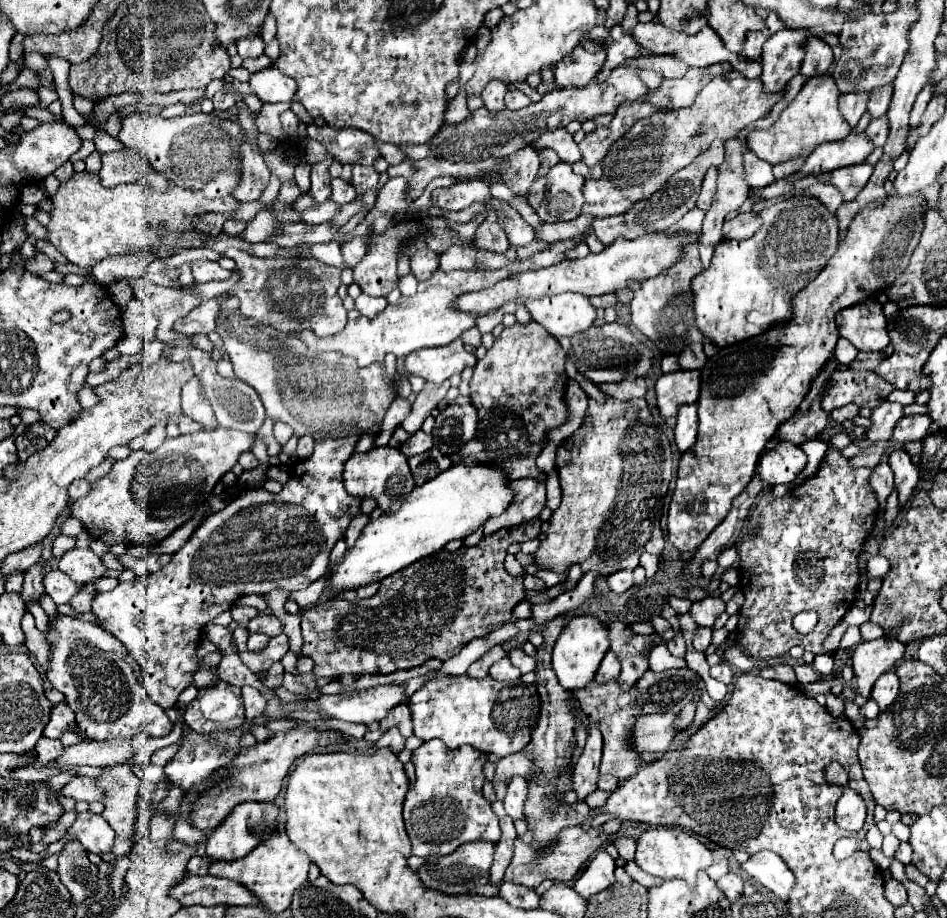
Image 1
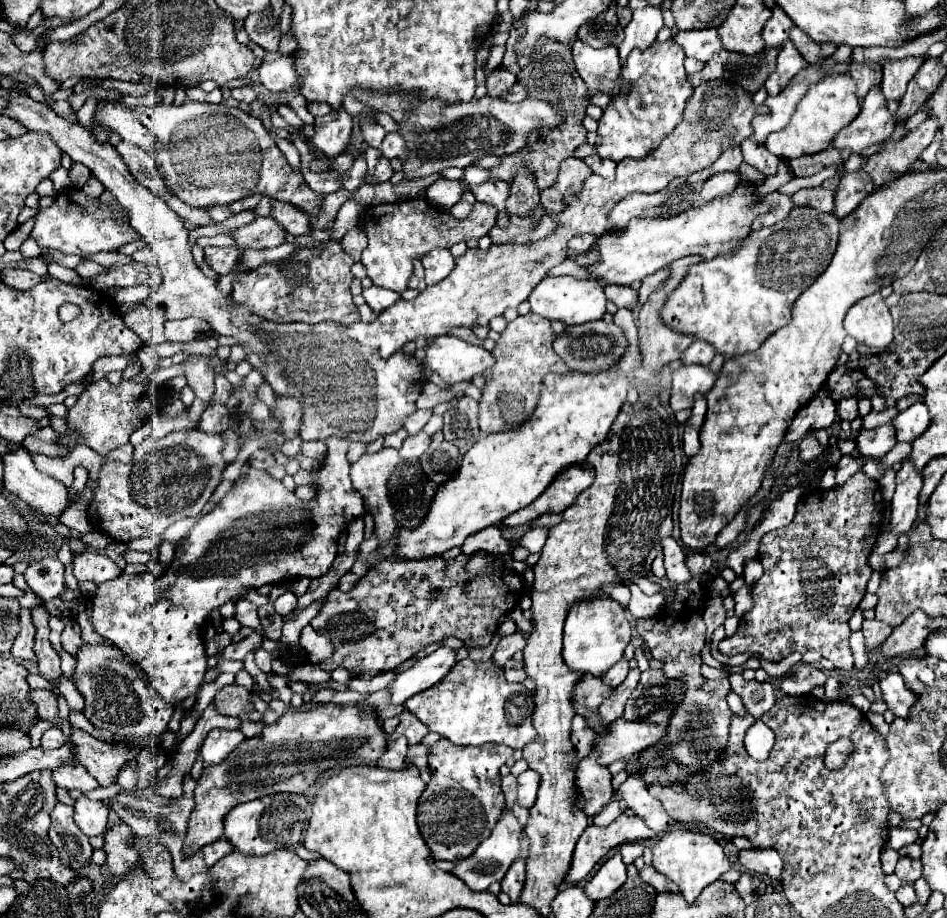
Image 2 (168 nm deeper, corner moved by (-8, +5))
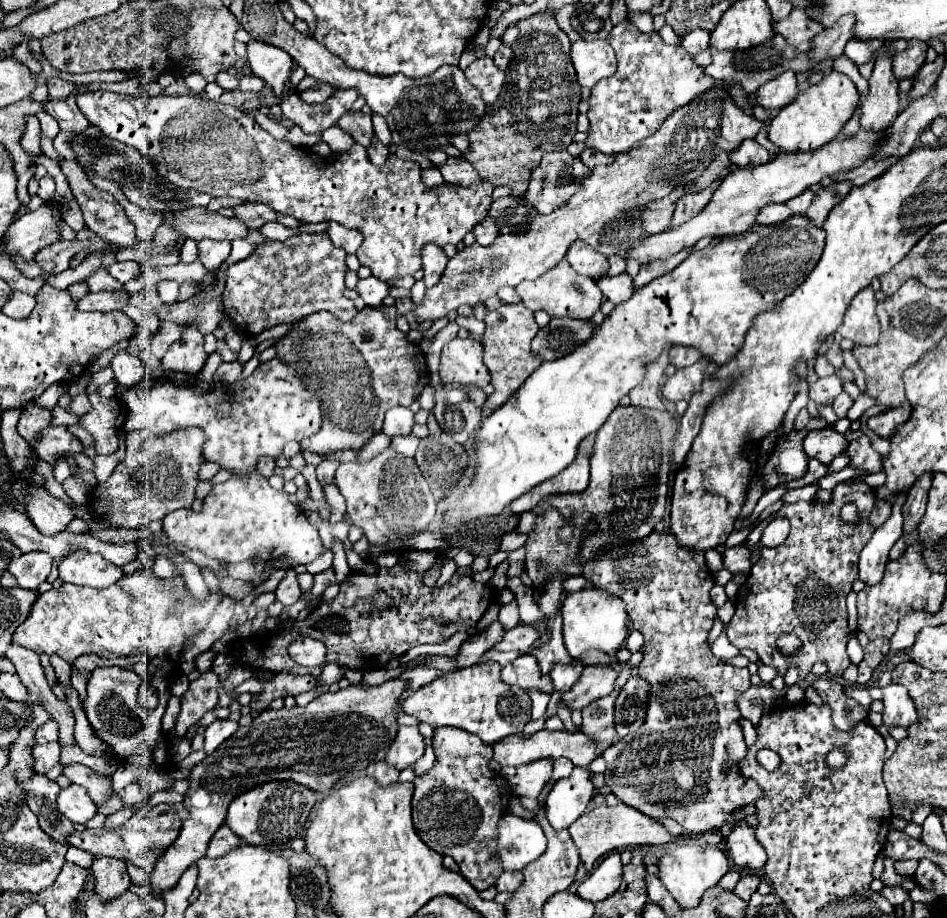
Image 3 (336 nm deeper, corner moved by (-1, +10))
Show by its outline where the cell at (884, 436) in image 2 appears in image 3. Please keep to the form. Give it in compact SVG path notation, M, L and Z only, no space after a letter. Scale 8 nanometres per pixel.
M860 436L848 444L848 454L852 458L850 466L866 470L866 472L876 472L882 468L882 458L880 454L872 448L868 436Z

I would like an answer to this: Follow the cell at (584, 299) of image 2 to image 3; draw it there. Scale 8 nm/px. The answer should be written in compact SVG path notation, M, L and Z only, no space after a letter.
M560 260L554 268L550 268L546 274L542 274L538 280L522 282L520 286L516 286L516 292L520 294L522 304L528 306L532 312L546 310L552 318L568 316L568 318L588 318L590 320L602 304L602 292L598 288L596 280L576 274L572 270L572 266L568 266L566 260Z

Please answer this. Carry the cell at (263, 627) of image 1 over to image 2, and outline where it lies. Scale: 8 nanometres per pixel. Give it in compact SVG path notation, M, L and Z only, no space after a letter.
M285 591L275 603L273 603L273 607L275 607L275 611L279 613L279 615L289 615L295 607L297 607L297 597L291 593L291 591Z

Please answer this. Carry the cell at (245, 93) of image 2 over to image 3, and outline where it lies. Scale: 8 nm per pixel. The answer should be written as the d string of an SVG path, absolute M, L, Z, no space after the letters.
M254 74L242 76L242 78L240 78L240 84L238 84L238 90L240 90L240 92L260 92L262 88L264 88L264 80L256 78Z

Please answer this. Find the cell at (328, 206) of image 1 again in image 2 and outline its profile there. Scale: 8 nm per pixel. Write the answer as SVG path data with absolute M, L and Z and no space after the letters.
M271 201L271 217L283 227L283 231L291 235L307 235L311 229L307 225L309 215L299 211L297 207L281 201Z

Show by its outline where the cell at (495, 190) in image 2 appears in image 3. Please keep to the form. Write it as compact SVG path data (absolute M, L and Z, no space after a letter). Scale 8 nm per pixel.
M448 158L448 162L440 166L440 172L446 182L456 184L456 186L474 186L482 180L466 160Z

